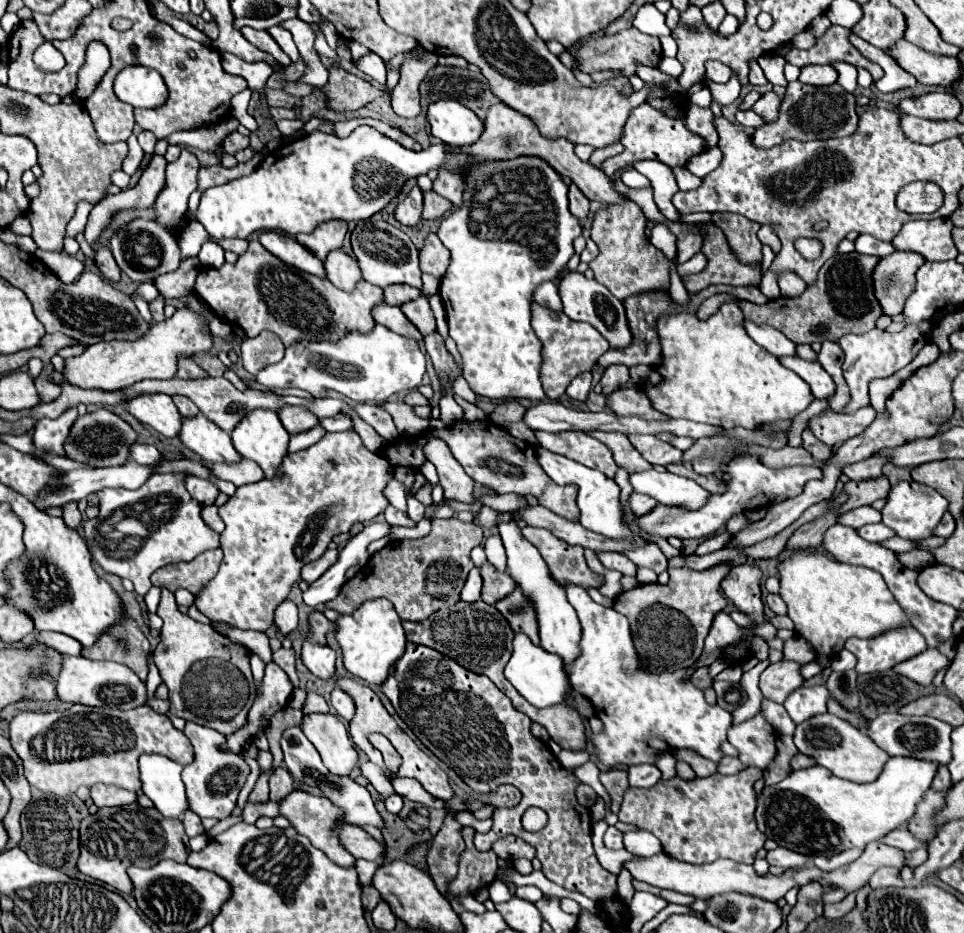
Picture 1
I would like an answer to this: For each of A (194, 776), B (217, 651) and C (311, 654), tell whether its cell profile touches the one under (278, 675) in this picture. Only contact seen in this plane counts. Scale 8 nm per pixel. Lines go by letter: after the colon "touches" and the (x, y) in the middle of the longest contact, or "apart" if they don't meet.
A: touches (228, 748)
B: touches (245, 725)
C: apart

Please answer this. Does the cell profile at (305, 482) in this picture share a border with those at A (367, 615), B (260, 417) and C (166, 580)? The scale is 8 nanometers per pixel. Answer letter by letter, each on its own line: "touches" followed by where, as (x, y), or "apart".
A: apart
B: touches (280, 470)
C: touches (215, 573)

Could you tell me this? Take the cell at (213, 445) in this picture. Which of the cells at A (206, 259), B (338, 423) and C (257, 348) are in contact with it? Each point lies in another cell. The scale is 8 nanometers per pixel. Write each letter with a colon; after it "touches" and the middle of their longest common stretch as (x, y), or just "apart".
A: apart
B: apart
C: apart

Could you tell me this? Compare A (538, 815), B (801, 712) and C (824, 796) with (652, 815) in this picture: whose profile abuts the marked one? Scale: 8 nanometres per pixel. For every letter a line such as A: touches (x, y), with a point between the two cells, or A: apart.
A: apart
B: apart
C: touches (756, 820)

